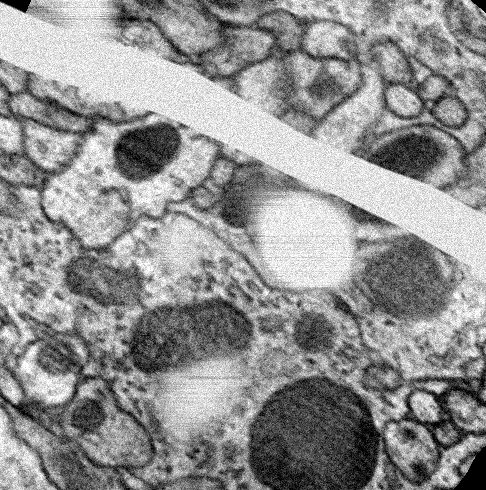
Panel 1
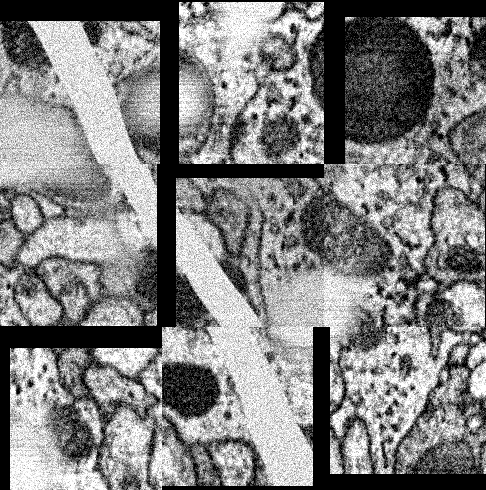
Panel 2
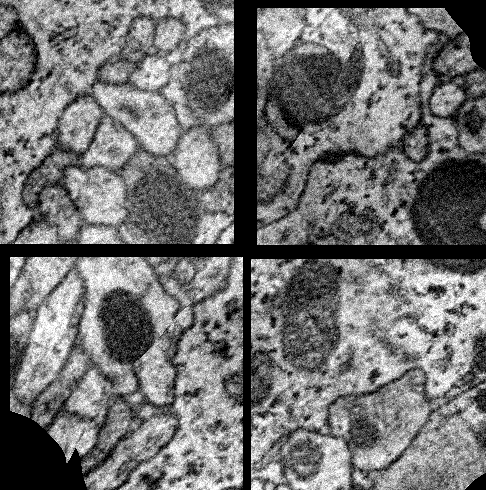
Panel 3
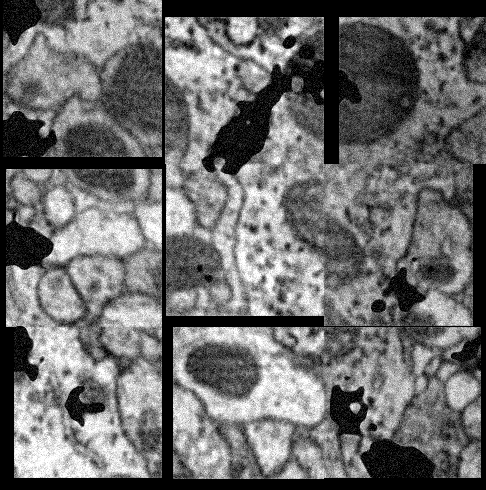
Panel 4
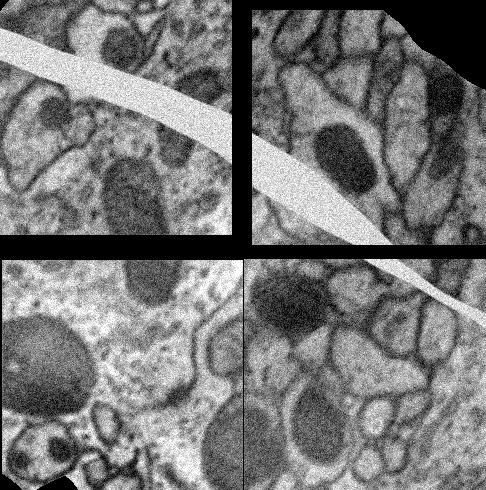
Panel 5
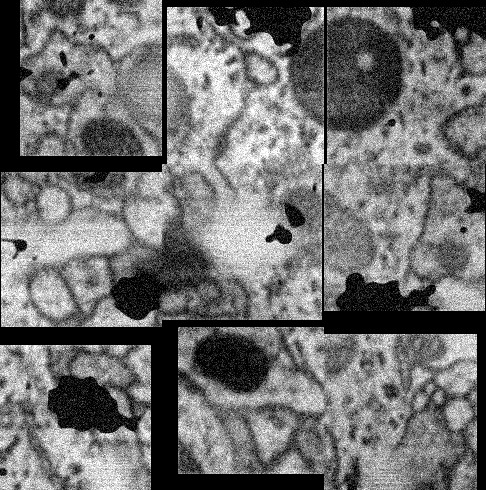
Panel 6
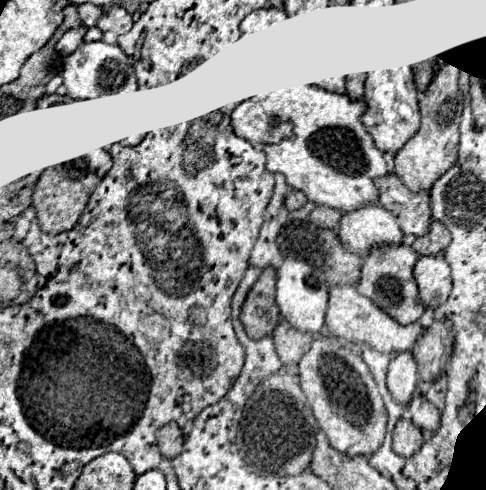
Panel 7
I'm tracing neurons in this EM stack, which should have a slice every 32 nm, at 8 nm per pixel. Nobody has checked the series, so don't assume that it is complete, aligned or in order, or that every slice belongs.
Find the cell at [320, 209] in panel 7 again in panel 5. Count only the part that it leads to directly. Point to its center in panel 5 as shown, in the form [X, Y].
[309, 268]

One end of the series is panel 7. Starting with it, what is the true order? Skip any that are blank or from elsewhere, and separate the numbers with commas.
7, 1, 2, 4, 5, 6, 3

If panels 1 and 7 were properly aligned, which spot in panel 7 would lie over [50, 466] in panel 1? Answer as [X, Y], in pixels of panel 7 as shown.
[3, 92]

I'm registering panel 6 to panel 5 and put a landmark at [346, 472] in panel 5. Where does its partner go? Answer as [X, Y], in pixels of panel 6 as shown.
[64, 131]

